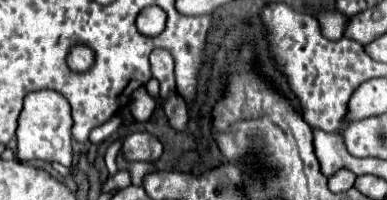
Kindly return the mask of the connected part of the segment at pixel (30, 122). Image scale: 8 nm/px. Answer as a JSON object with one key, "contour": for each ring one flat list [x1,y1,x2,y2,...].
{"contour":[[36,90,30,92,24,100,24,110,20,114,16,130,16,157,20,160,42,158,48,162,60,162,64,166,72,166,72,116,70,104,54,90]]}

